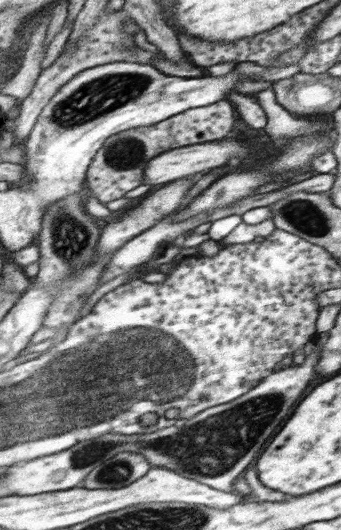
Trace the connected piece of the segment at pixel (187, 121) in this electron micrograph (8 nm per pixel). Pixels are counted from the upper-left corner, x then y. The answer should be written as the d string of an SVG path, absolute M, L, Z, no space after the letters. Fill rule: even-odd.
M224 98L206 106L190 108L150 126L130 128L112 134L102 142L101 148L96 151L90 162L90 166L94 168L90 168L90 176L86 178L87 190L92 192L92 198L96 198L99 203L123 198L128 190L141 185L138 182L143 180L142 168L146 168L145 164L149 163L150 158L174 148L224 139L226 134L234 129L234 121L232 106Z

